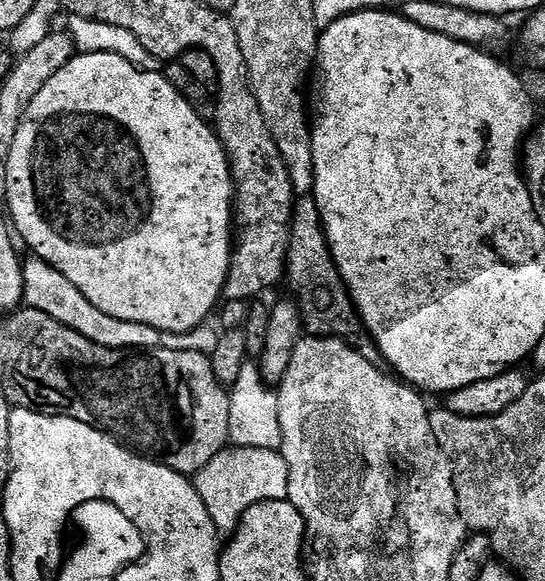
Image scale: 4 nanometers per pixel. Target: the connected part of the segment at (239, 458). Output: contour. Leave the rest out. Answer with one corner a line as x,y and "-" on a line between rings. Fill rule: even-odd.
229,445
206,468
195,474
196,490
210,512
210,520
214,520
221,535
231,536
236,533
236,525
242,516
254,504
263,502
283,502
288,497
290,472
283,454
279,449
240,447

